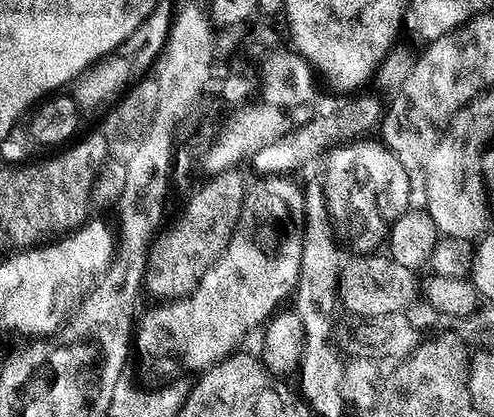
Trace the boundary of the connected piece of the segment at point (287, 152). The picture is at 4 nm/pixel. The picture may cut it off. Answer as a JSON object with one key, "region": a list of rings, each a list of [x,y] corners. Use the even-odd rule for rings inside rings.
{"region":[[[355,94],[352,100],[347,100],[340,106],[339,112],[335,112],[332,116],[315,116],[312,120],[307,120],[303,125],[292,127],[290,132],[285,133],[281,138],[277,138],[277,142],[269,142],[269,146],[265,146],[257,153],[259,160],[259,172],[263,174],[295,174],[300,171],[303,163],[308,163],[314,155],[321,155],[325,150],[330,150],[336,146],[342,146],[348,142],[354,142],[360,138],[366,137],[368,134],[380,127],[381,121],[385,115],[385,104],[382,104],[375,96],[359,96],[363,94]]]}

